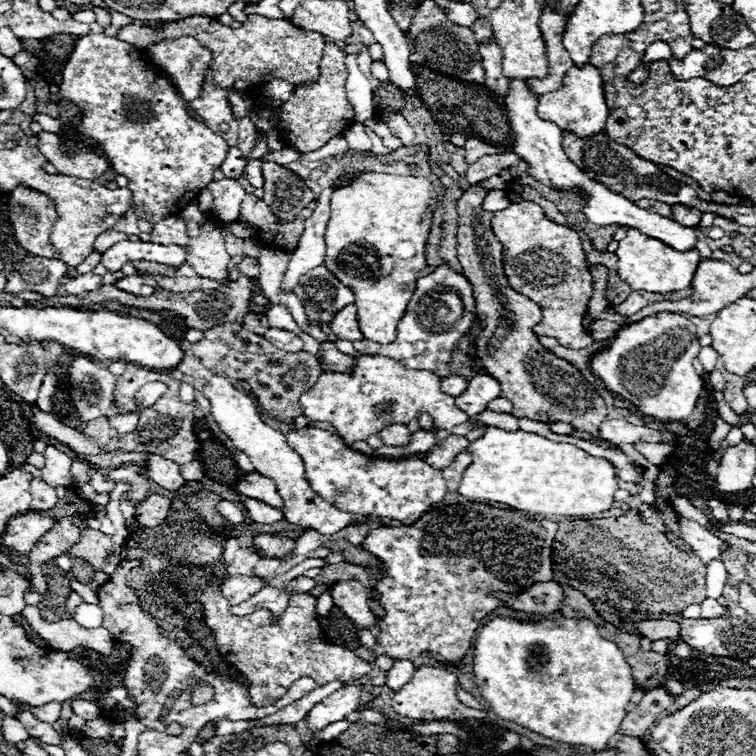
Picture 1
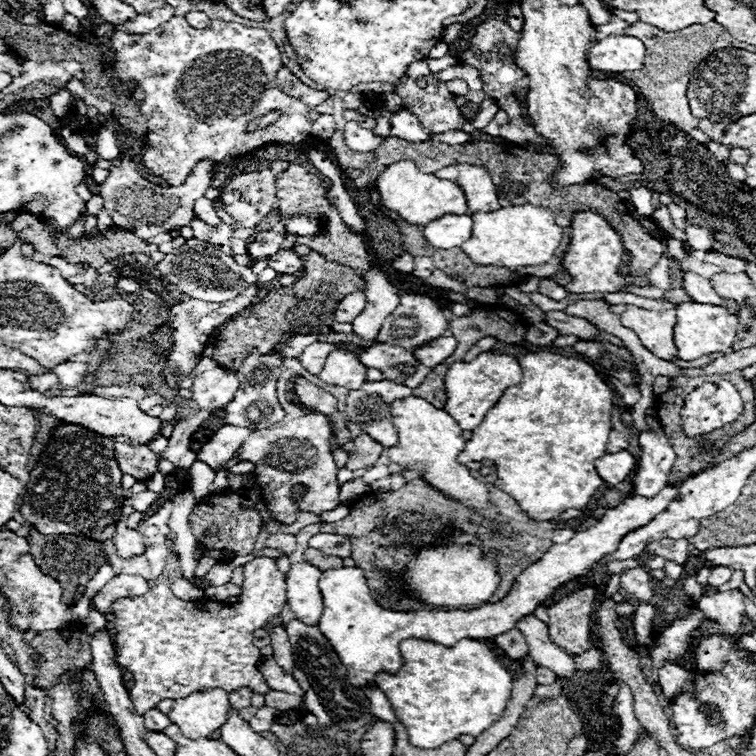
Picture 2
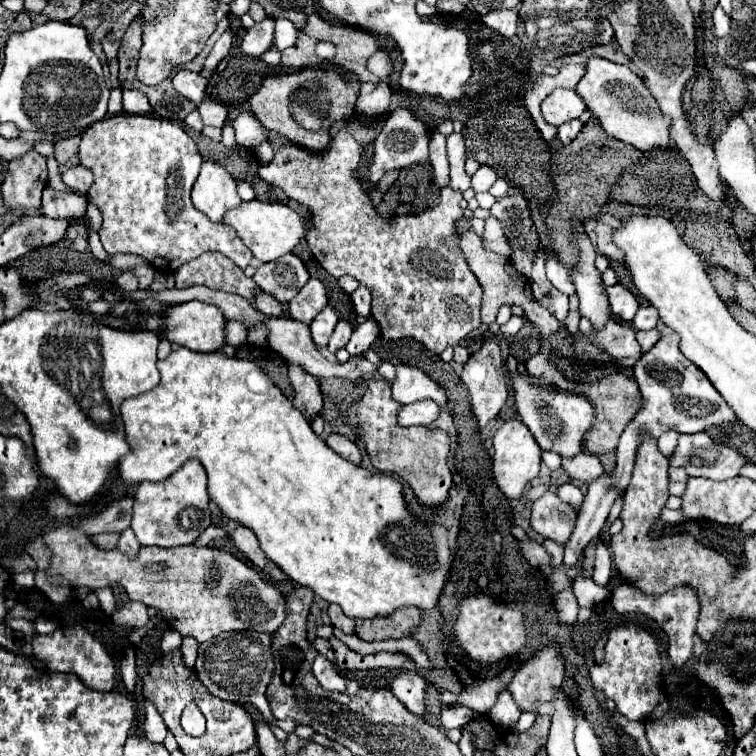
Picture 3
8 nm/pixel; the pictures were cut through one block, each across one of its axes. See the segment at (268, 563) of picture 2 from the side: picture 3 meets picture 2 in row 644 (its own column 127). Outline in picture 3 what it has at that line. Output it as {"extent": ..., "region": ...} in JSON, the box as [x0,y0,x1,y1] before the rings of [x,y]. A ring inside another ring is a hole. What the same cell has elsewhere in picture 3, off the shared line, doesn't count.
{"extent":[78,114,250,274],"region":[[[116,114],[104,118],[92,124],[82,134],[78,158],[82,166],[94,172],[94,184],[88,192],[88,202],[98,204],[102,212],[102,228],[98,230],[98,236],[108,254],[136,254],[162,274],[174,274],[184,262],[194,260],[204,252],[220,252],[240,268],[246,268],[250,264],[250,248],[244,246],[244,242],[240,242],[238,236],[230,232],[230,228],[224,228],[224,224],[210,222],[190,202],[190,190],[200,172],[202,156],[196,148],[196,142],[184,132],[178,122],[132,114]],[[128,204],[140,204],[140,212],[136,216],[130,216],[126,212]]]}

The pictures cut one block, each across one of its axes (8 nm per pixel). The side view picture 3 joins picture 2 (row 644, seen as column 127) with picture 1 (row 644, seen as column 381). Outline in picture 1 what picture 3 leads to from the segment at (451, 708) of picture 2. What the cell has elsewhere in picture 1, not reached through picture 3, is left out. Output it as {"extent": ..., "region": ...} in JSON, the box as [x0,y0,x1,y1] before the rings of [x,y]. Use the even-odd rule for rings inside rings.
{"extent":[474,616,636,750],"region":[[[498,616],[490,620],[474,640],[474,676],[480,694],[490,704],[490,710],[512,720],[532,732],[568,742],[574,746],[590,746],[604,750],[608,740],[618,732],[626,704],[636,688],[632,668],[628,666],[622,650],[600,636],[596,624],[588,618],[554,618],[554,620],[516,620]]]}

